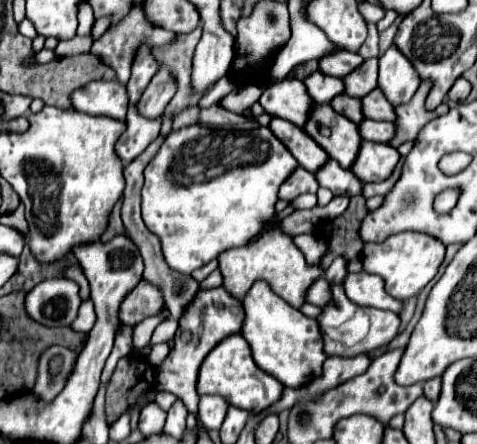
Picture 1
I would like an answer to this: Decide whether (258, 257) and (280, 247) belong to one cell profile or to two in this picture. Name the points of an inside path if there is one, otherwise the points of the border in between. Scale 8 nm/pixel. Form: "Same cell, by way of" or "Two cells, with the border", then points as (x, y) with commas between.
Same cell, by way of (268, 247)

